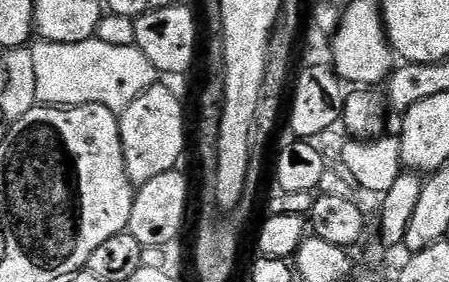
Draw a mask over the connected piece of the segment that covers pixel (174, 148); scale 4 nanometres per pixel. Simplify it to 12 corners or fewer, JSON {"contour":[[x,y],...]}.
{"contour":[[146,89],[119,113],[126,174],[136,186],[173,171],[184,108]]}

